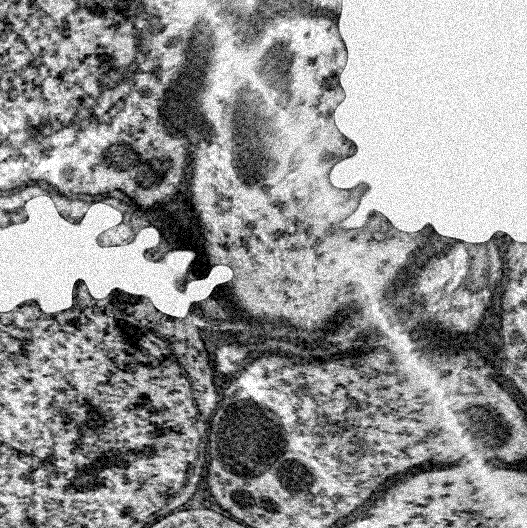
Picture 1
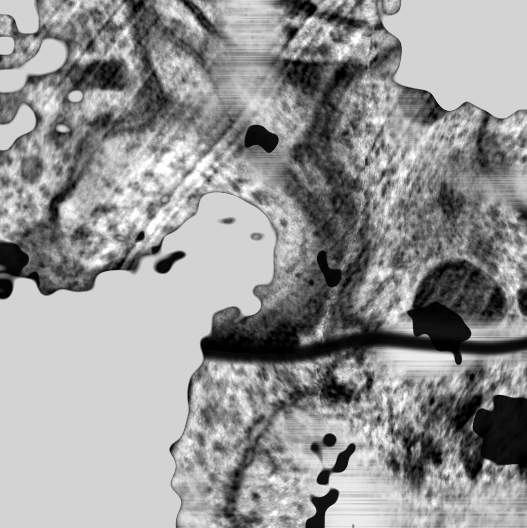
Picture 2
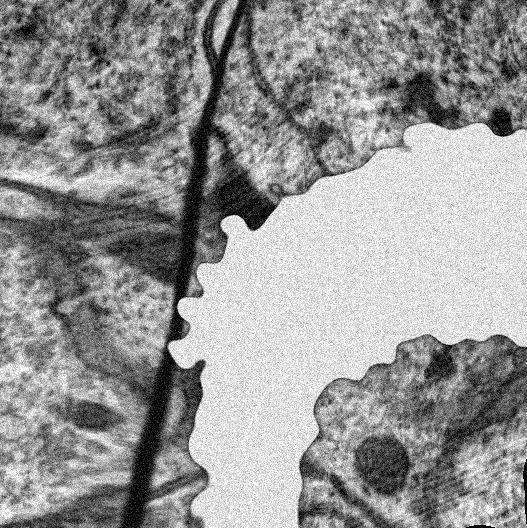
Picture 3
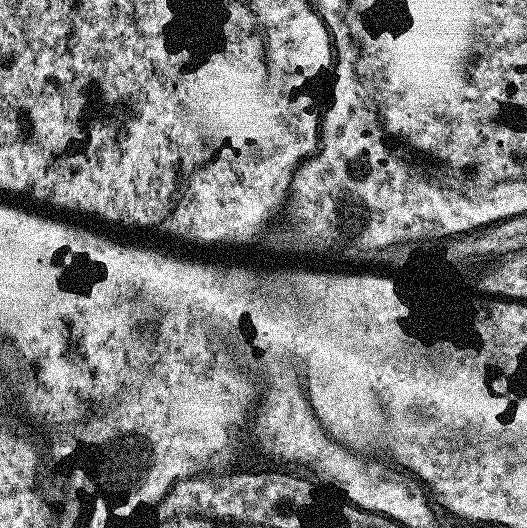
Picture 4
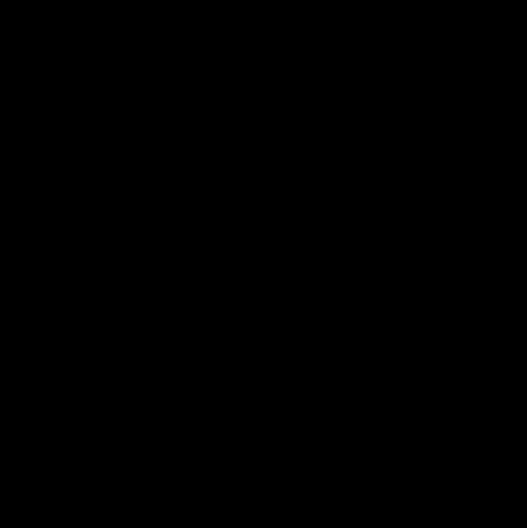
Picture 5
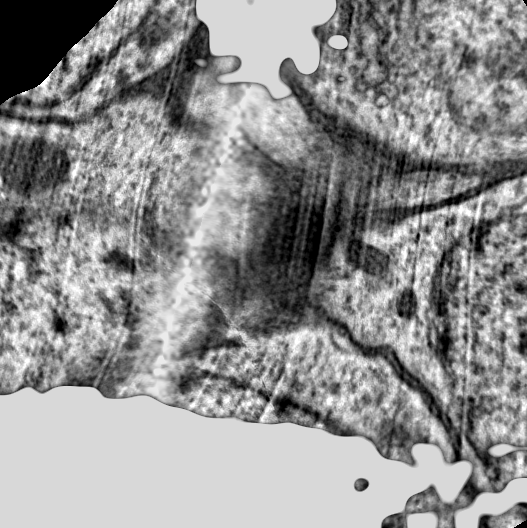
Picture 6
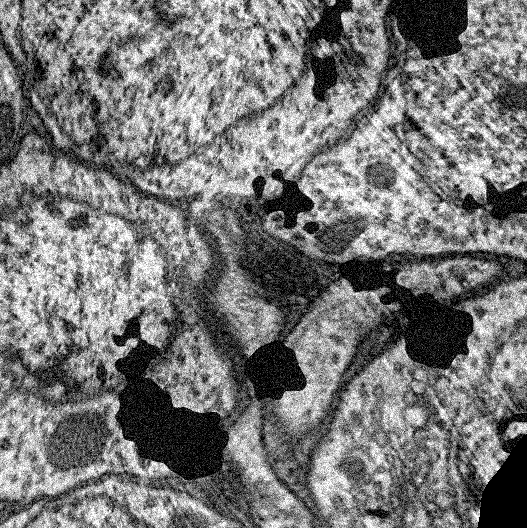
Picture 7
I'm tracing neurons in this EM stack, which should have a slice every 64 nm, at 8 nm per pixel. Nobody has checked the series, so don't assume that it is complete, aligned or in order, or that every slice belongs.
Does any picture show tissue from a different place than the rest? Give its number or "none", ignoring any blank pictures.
none

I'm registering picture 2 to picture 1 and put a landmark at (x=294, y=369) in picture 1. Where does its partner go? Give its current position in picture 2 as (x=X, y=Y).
(x=377, y=271)

